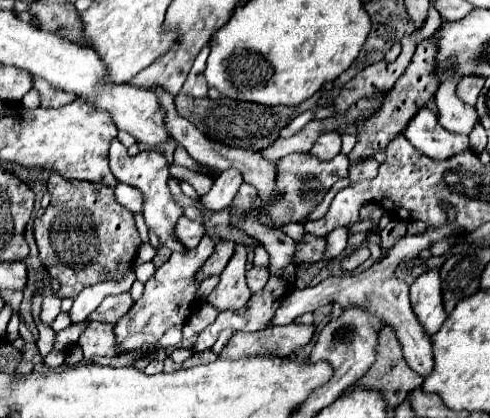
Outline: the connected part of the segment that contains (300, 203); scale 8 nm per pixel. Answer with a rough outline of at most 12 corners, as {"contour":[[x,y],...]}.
{"contour":[[309,153],[277,161],[279,203],[259,215],[267,227],[299,223],[337,179],[341,153],[319,161]]}

